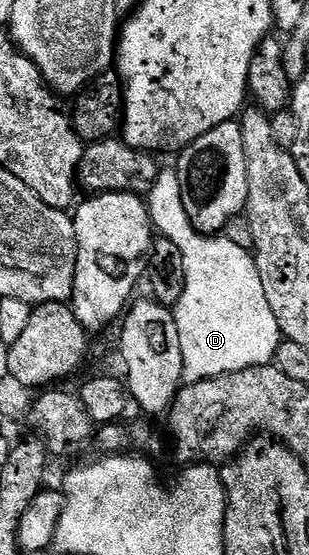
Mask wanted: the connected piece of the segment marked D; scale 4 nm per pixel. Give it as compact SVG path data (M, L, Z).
M162 167L155 186L147 193L149 218L160 235L166 236L183 254L185 289L173 317L183 350L183 380L194 384L239 370L272 364L282 334L275 313L263 294L256 259L248 247L228 240L228 235L203 236L193 229L183 210L183 194L176 167Z

